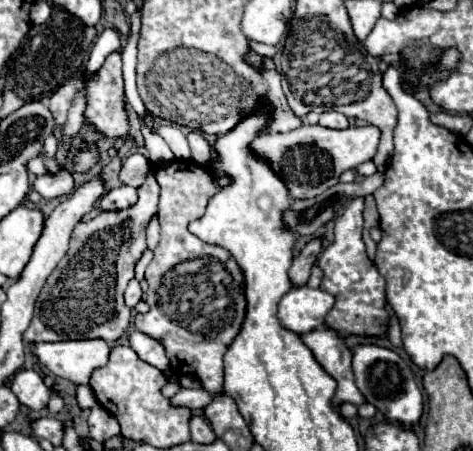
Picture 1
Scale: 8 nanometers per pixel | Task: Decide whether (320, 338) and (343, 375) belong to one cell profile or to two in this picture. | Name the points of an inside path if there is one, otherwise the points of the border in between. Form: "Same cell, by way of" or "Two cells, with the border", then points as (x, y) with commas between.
Same cell, by way of (323, 361)

